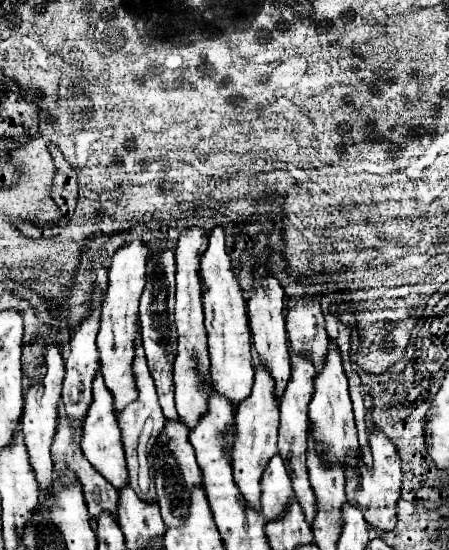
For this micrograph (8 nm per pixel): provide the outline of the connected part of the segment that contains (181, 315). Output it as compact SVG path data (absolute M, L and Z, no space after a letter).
M190 226L186 228L176 246L176 310L174 322L178 332L178 354L174 360L174 386L176 386L176 410L182 422L192 428L198 418L208 409L209 388L206 378L209 377L210 359L208 354L207 332L204 328L204 312L200 302L200 256L206 250L208 234L204 228Z

